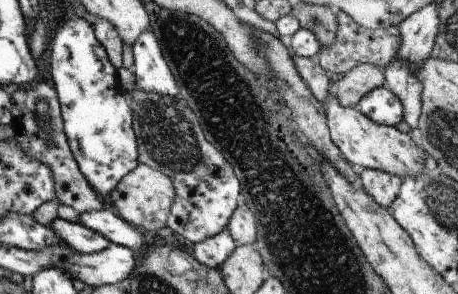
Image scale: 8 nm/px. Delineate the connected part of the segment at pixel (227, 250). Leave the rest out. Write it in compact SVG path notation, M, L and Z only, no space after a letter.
M224 228L216 236L206 238L202 242L196 242L192 256L201 265L219 270L236 246L228 228Z

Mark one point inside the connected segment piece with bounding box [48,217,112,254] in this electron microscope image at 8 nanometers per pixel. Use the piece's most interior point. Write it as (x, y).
(83, 240)

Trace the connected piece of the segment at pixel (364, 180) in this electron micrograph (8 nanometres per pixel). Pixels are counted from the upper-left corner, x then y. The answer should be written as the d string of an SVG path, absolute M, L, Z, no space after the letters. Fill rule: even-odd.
M364 168L359 176L359 184L369 196L376 200L377 204L389 210L400 192L402 179L396 174Z

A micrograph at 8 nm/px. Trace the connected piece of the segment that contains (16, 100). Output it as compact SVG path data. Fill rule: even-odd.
M43 76L36 84L32 86L15 87L8 89L9 96L12 100L12 129L16 134L16 142L18 146L24 150L24 154L28 154L30 158L48 164L52 174L54 174L54 191L56 199L62 205L74 208L80 215L86 212L96 212L105 209L104 202L100 198L100 194L88 184L86 176L80 172L80 168L72 155L68 138L64 134L61 106L59 104L56 90L53 88L48 77ZM40 100L46 100L48 104L48 128L40 128L38 124L38 116L36 116L36 104Z

